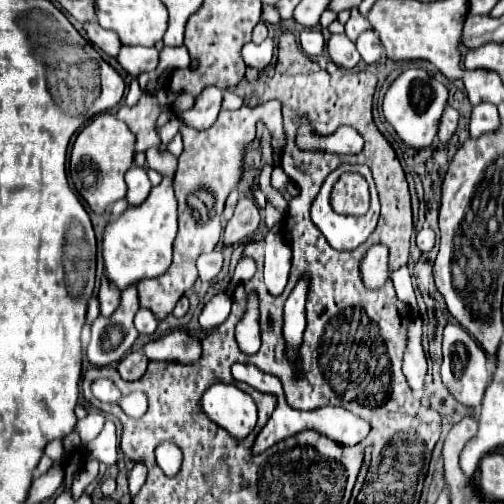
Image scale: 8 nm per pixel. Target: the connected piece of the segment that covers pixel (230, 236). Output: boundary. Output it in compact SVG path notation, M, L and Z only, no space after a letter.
M251 198L239 200L233 218L225 226L223 242L227 246L241 242L243 238L255 234L255 230L259 228L259 222L261 222L261 214L259 214L259 208L255 206L255 202Z

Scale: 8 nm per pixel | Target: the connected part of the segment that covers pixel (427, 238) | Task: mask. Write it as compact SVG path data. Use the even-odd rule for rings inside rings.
M421 228L417 234L417 246L421 252L429 252L435 244L435 232L431 228Z

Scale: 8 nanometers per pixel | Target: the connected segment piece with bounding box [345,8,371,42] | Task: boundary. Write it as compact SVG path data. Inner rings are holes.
M353 8L353 10L351 10L351 18L349 18L349 22L345 24L345 34L355 42L355 40L359 38L359 34L361 34L363 30L369 30L369 28L371 28L369 20L363 18L363 16L357 12L357 8Z

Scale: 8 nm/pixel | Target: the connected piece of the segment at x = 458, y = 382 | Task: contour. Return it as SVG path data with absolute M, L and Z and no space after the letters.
M447 324L443 330L443 364L441 364L441 378L445 388L465 406L479 408L485 388L489 386L489 372L487 372L487 354L485 350L457 324Z

